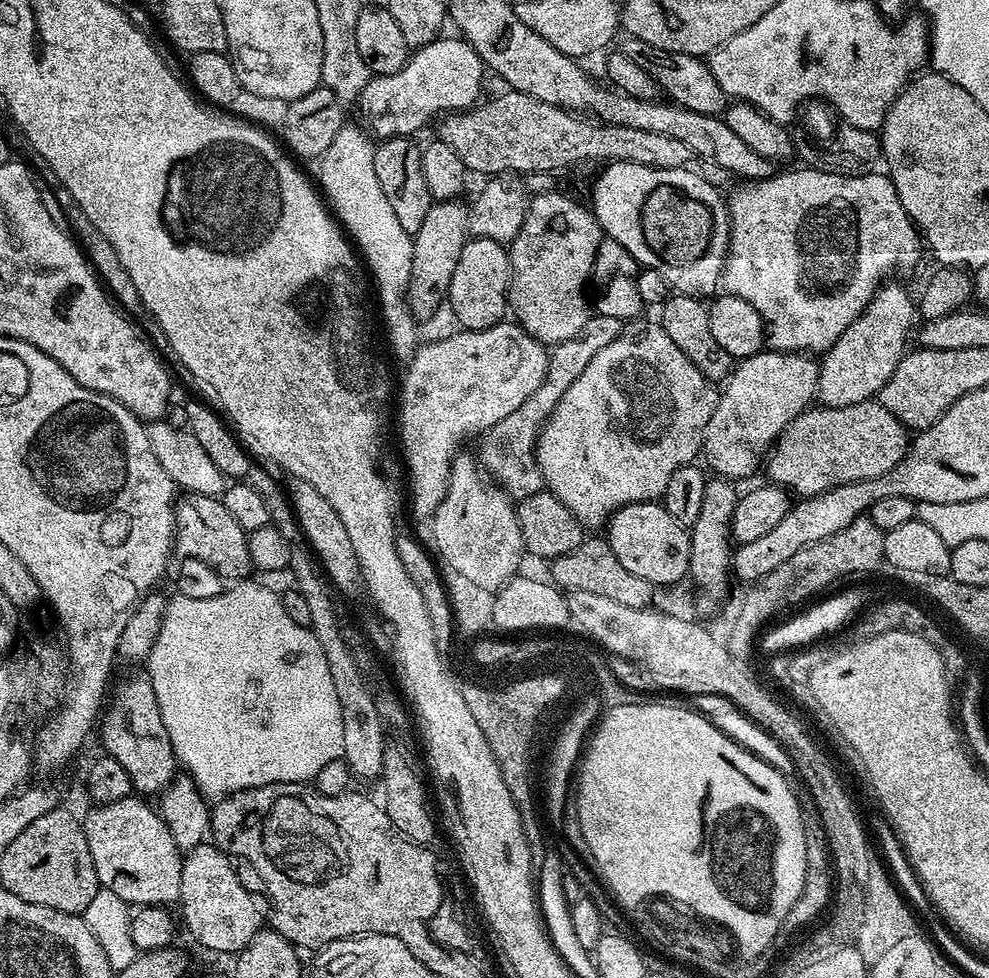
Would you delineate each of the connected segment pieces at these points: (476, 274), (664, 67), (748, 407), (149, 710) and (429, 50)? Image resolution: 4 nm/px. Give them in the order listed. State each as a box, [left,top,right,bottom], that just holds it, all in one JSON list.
[[446,238,512,332],[622,38,729,116],[702,350,819,482],[98,671,178,798],[358,38,486,140]]

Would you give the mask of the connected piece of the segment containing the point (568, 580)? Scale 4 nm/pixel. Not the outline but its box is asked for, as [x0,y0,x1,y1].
[551,538,654,608]

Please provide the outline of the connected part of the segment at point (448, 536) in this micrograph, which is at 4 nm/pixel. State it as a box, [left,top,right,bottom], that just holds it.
[430,454,526,594]

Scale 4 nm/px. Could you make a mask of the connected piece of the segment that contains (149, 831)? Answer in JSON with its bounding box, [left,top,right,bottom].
[82,795,184,906]

